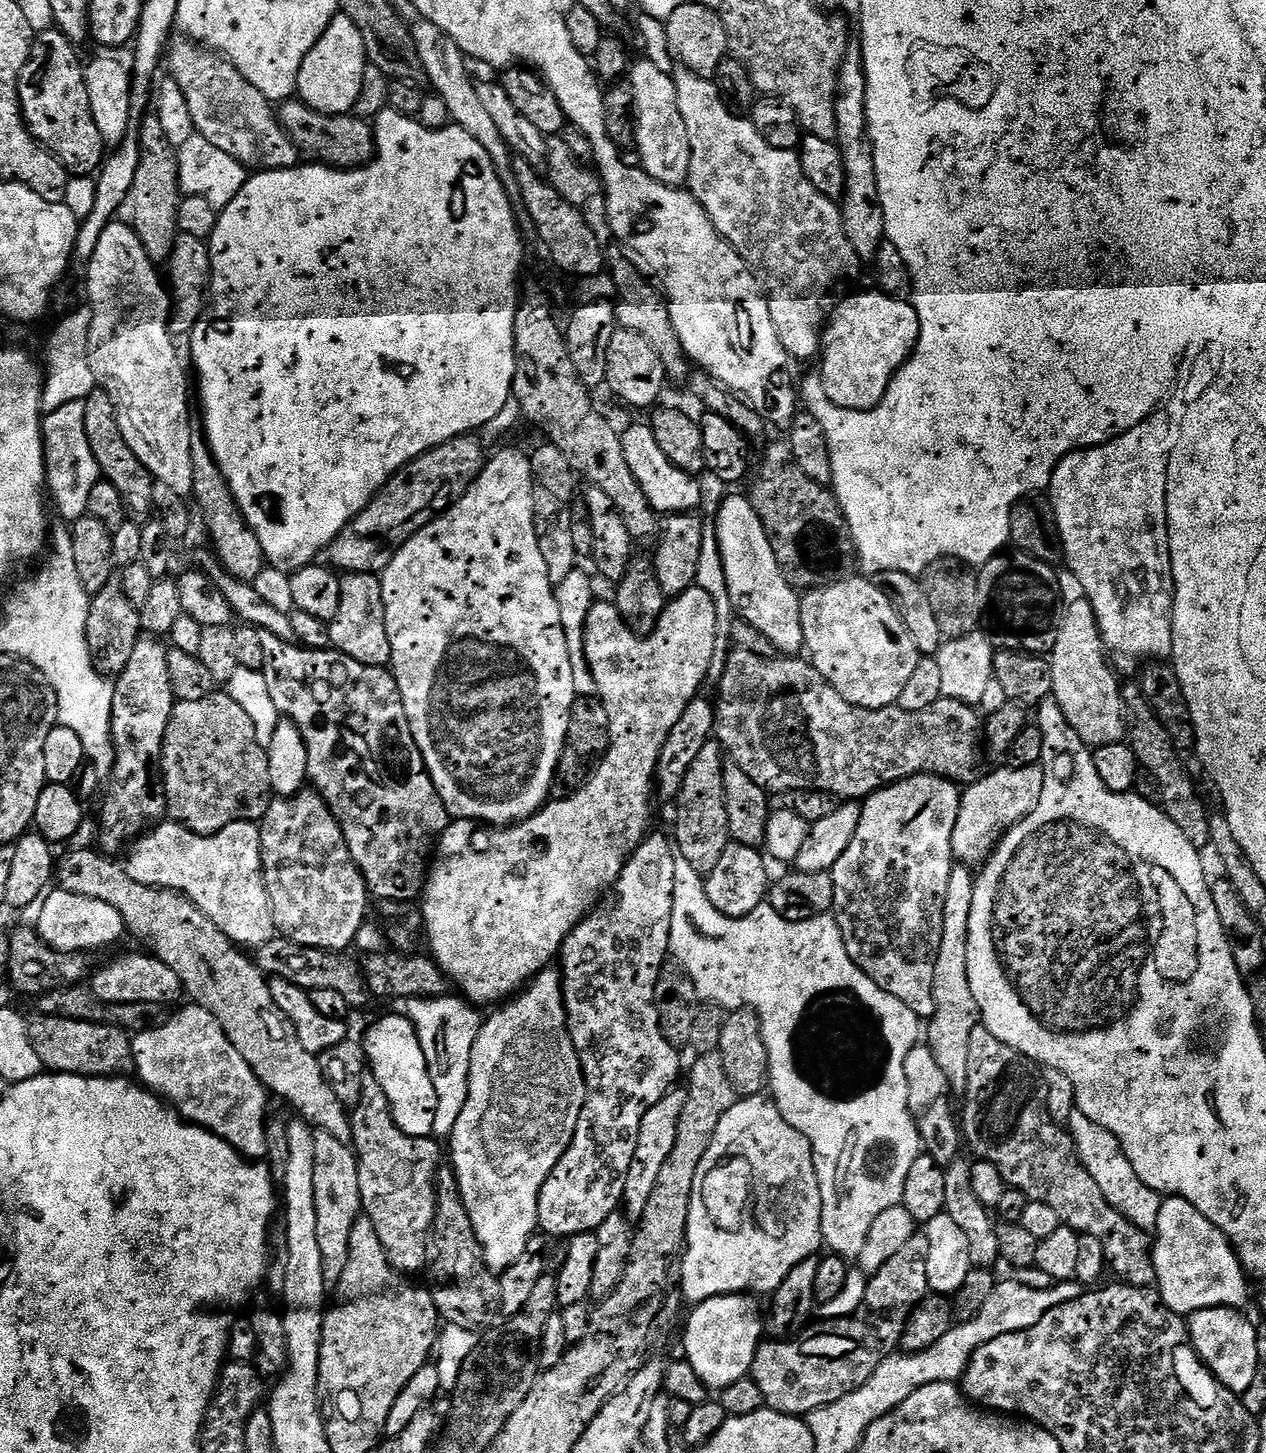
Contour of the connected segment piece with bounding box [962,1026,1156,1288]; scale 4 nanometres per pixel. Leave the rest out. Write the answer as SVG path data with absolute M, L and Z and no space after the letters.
M978 1026L970 1034L970 1058L968 1059L968 1087L963 1093L964 1099L964 1116L962 1112L962 1136L968 1144L977 1152L979 1159L986 1163L992 1163L998 1168L998 1172L1004 1179L1007 1187L1014 1190L1017 1188L1022 1195L1028 1196L1031 1202L1042 1202L1046 1206L1050 1206L1058 1213L1061 1225L1073 1228L1081 1236L1093 1235L1104 1244L1104 1256L1110 1268L1117 1272L1121 1281L1127 1282L1134 1288L1152 1288L1156 1283L1156 1267L1154 1266L1154 1258L1152 1257L1152 1250L1154 1247L1154 1240L1145 1229L1134 1226L1134 1222L1126 1219L1118 1210L1114 1208L1106 1200L1106 1194L1102 1194L1102 1189L1099 1188L1098 1182L1094 1182L1094 1178L1090 1176L1090 1170L1086 1170L1086 1166L1081 1162L1080 1155L1076 1149L1076 1143L1072 1141L1072 1134L1067 1127L1056 1124L1052 1120L1052 1115L1048 1112L1048 1103L1046 1102L1046 1088L1044 1086L1044 1078L1041 1069L1031 1060L1029 1056L1023 1056L1018 1050L1014 1050L1006 1042L1002 1042L990 1034L990 1030L983 1026Z

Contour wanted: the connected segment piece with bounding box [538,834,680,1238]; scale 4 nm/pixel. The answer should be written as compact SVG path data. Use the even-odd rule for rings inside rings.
M655 834L645 836L644 841L638 845L632 857L624 864L622 874L617 878L616 883L612 885L604 899L584 917L582 923L566 937L564 945L560 947L558 968L562 973L564 985L564 1005L568 1011L568 1029L580 1055L580 1065L588 1087L588 1097L580 1111L578 1126L574 1130L574 1138L570 1142L566 1154L562 1154L558 1166L554 1166L550 1178L546 1178L546 1182L540 1188L538 1228L541 1233L549 1232L552 1236L564 1236L563 1238L571 1238L583 1232L595 1233L596 1229L602 1226L602 1222L606 1222L606 1218L610 1218L610 1214L618 1211L624 1198L626 1174L630 1170L630 1162L634 1158L634 1146L638 1146L638 1130L642 1126L642 1118L646 1114L646 1110L650 1110L650 1106L654 1106L667 1092L673 1091L675 1084L672 1083L680 1076L680 1056L676 1053L679 1052L677 1045L665 1038L664 1026L660 1023L660 1008L656 1005L656 983L660 977L660 971L664 969L670 956L668 943L670 942L670 918L674 910L674 858L676 855L669 837L667 840L666 837L655 836Z

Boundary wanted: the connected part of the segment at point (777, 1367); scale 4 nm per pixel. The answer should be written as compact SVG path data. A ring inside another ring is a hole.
M922 1234L910 1238L905 1242L882 1266L882 1270L871 1273L866 1286L864 1304L858 1306L853 1316L843 1316L837 1320L824 1320L820 1324L813 1323L795 1338L777 1340L768 1338L761 1343L754 1354L751 1377L758 1382L758 1390L762 1390L765 1405L776 1412L787 1416L807 1417L808 1413L826 1406L830 1402L838 1402L838 1398L846 1398L854 1390L858 1390L878 1370L878 1366L887 1356L893 1355L900 1348L900 1339L904 1333L908 1319L912 1316L912 1309L917 1308L929 1295L928 1279L926 1278L926 1257L930 1255L930 1242Z

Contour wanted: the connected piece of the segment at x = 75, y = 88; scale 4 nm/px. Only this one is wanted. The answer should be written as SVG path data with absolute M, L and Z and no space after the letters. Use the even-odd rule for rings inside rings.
M58 30L39 33L33 39L28 61L20 72L20 111L33 125L37 124L34 132L41 145L58 157L68 173L73 177L91 177L106 159L106 145L102 134L98 134L98 126L94 126L90 98L84 85L85 65L80 64L80 56L76 52L79 52L77 45L71 44Z

